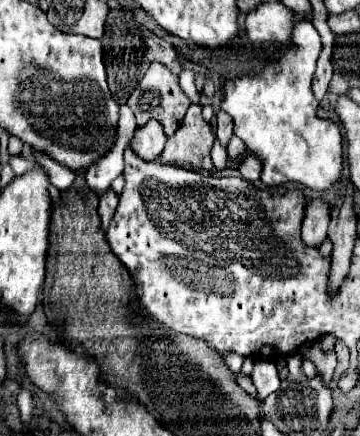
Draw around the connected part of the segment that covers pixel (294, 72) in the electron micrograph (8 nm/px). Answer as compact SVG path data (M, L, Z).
M301 20L295 24L286 47L261 71L226 80L221 108L233 118L233 134L263 160L263 184L283 186L293 182L325 192L341 178L343 140L335 122L315 114L319 102L311 92L311 80L321 52L321 36L311 22Z

